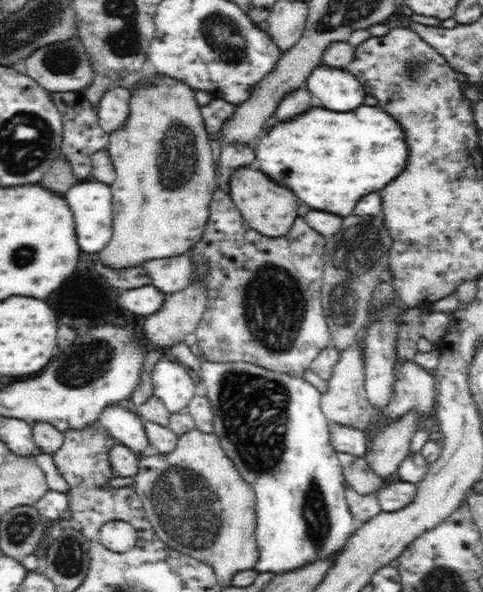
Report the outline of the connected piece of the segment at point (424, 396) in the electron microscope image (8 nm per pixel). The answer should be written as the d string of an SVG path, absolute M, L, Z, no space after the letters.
M398 361L394 369L393 397L382 411L384 416L396 419L408 411L416 411L418 415L434 415L435 394L434 375L414 361Z

